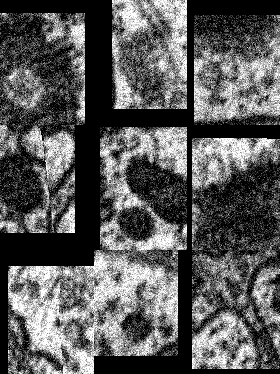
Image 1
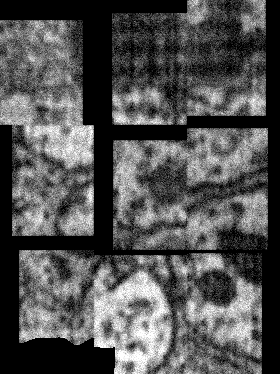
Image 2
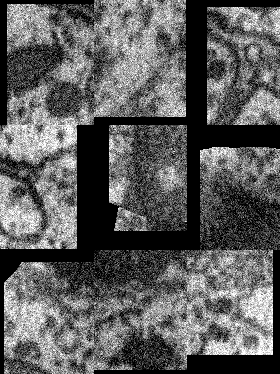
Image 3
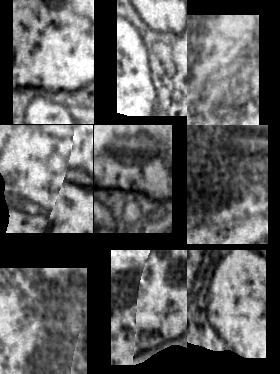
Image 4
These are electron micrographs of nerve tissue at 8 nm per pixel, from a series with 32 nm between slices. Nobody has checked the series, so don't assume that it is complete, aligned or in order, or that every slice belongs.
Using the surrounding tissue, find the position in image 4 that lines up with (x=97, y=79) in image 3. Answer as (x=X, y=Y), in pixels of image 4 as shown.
(x=203, y=33)

